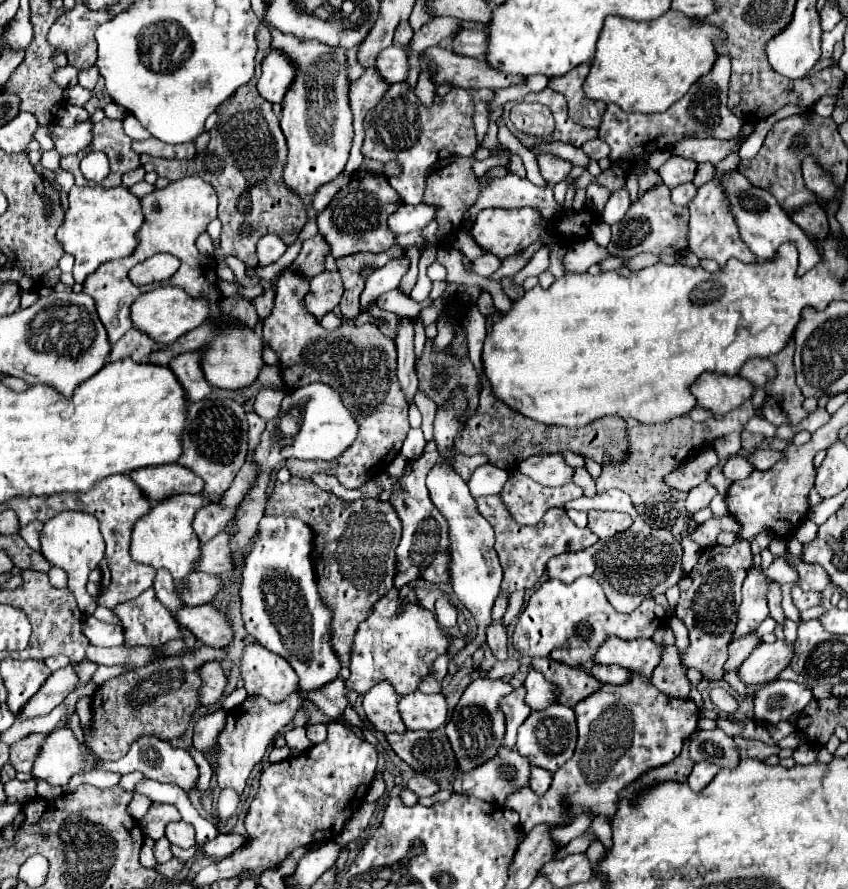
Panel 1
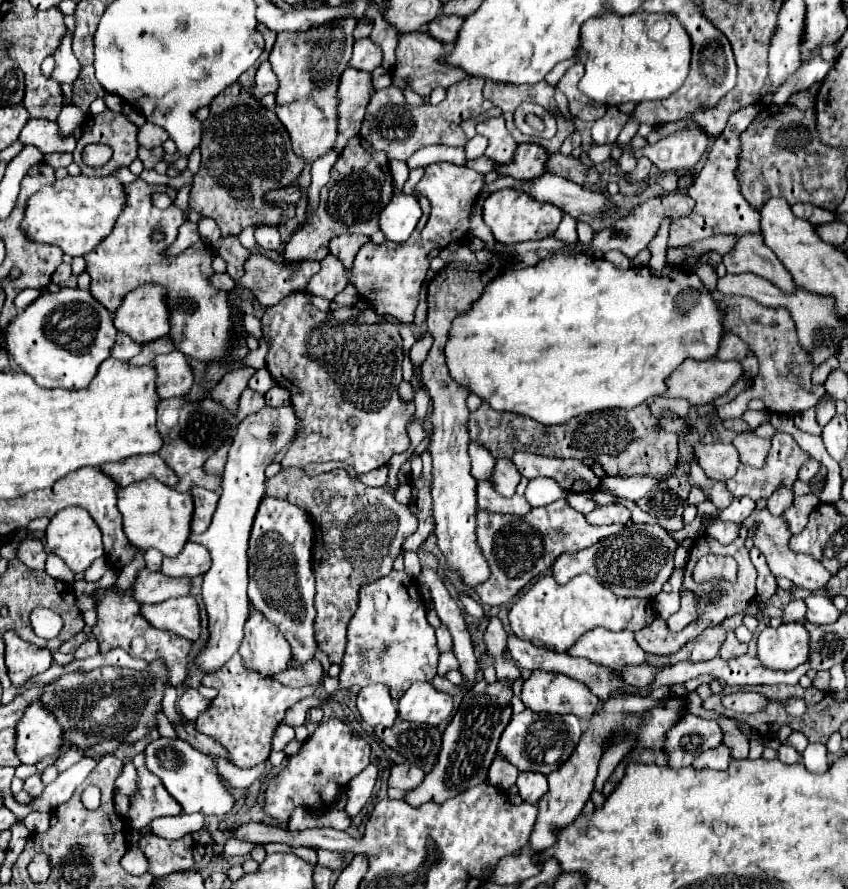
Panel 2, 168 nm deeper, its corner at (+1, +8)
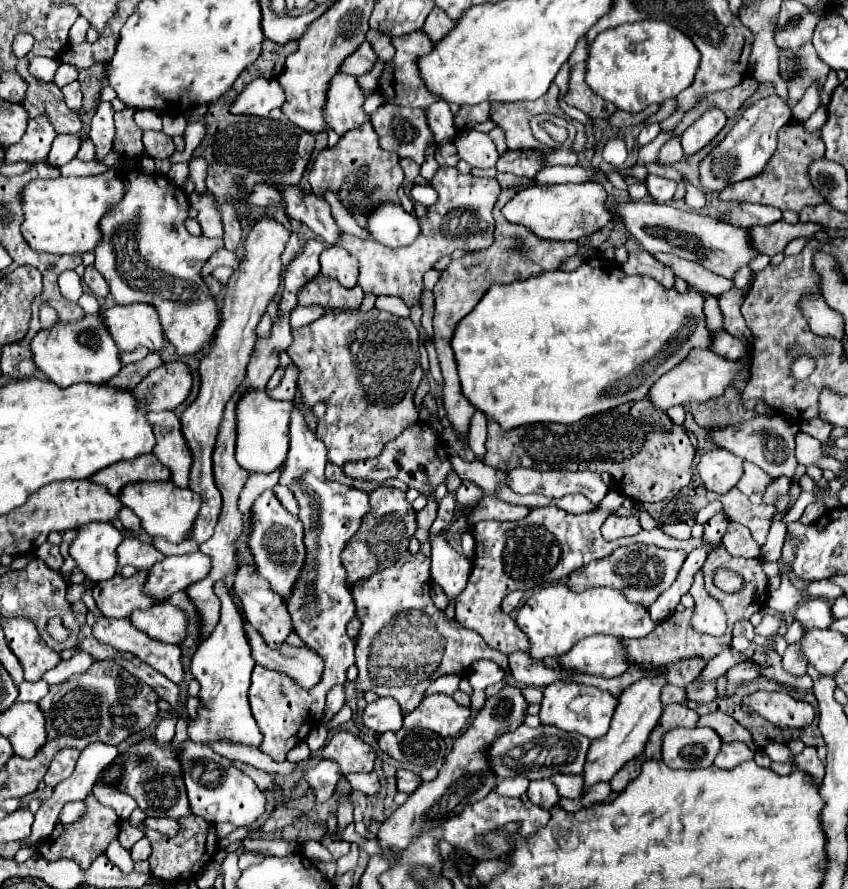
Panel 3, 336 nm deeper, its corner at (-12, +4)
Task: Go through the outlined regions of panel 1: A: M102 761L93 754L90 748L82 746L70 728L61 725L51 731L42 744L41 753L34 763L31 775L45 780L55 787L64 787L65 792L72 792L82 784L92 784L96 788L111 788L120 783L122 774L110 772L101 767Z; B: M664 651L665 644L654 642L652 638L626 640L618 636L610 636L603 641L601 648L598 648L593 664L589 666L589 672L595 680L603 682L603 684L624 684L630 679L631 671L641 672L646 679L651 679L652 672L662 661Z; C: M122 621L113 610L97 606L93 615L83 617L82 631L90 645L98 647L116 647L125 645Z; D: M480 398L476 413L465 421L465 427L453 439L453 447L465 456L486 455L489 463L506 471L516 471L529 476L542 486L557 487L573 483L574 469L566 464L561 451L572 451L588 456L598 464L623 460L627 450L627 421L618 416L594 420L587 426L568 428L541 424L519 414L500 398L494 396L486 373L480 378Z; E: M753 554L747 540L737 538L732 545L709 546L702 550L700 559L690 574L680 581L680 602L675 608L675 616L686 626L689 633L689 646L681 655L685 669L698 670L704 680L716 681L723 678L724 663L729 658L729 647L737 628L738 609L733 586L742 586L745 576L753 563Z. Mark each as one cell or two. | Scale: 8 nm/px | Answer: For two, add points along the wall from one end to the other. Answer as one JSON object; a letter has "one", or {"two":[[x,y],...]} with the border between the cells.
{"A":{"two":[[101,767],[94,767],[88,771],[76,773],[67,782],[65,787]]},"B":{"two":[[593,663],[617,664],[630,671]]},"C":{"two":[[93,616],[107,622],[120,626]]},"D":{"two":[[559,453],[530,455],[516,467],[516,470]]},"E":"one"}

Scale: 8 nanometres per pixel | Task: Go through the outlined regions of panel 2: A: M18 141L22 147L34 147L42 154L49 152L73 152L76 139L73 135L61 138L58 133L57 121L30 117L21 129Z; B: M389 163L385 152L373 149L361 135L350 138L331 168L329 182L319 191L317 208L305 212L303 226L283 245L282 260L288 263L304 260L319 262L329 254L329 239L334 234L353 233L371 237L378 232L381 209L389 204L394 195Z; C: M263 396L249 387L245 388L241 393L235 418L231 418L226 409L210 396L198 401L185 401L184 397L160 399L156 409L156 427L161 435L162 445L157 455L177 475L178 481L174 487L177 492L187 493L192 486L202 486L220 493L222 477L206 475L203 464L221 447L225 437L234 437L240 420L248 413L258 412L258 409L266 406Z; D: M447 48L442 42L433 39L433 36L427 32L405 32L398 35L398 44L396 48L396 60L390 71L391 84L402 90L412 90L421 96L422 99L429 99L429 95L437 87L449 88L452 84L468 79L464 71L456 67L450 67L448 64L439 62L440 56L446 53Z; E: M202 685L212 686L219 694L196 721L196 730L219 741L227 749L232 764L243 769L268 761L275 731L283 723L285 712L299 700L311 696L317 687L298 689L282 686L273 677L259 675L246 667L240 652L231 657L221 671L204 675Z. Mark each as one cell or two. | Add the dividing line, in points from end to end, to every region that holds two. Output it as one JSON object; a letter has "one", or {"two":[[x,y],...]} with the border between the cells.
{"A":"one","B":"one","C":"one","D":"one","E":"one"}

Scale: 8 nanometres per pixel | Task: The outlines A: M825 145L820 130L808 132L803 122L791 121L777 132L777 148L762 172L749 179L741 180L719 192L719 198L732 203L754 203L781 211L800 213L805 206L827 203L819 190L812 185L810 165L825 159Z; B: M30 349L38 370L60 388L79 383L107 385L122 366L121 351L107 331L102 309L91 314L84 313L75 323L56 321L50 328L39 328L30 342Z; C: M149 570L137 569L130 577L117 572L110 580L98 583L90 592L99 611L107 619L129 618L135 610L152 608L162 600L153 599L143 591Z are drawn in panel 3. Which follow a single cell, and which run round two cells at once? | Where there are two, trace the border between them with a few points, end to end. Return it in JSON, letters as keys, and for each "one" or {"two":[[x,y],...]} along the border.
{"A":"one","B":"one","C":"one"}

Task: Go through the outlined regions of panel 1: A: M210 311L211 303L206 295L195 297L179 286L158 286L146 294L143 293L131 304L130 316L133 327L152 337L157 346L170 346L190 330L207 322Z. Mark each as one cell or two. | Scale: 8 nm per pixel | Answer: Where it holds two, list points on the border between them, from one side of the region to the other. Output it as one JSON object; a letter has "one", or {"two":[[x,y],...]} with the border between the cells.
{"A":"one"}

